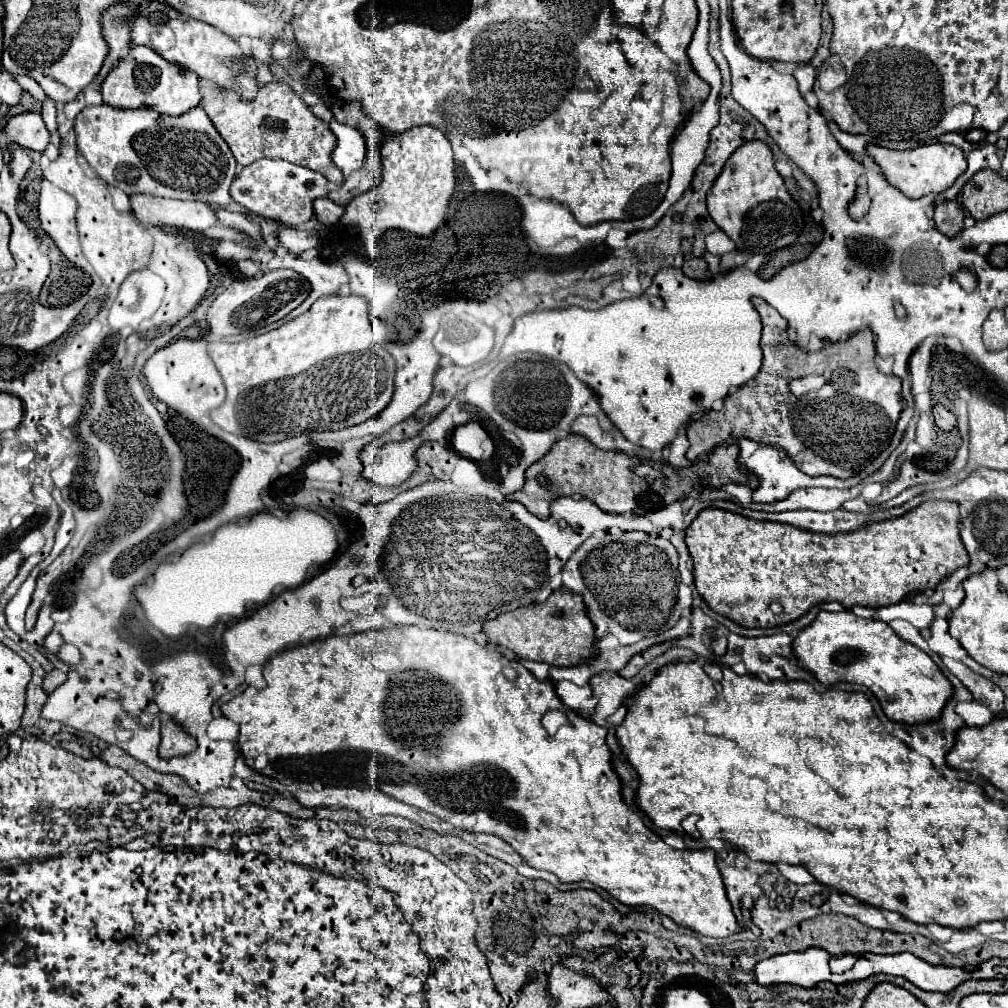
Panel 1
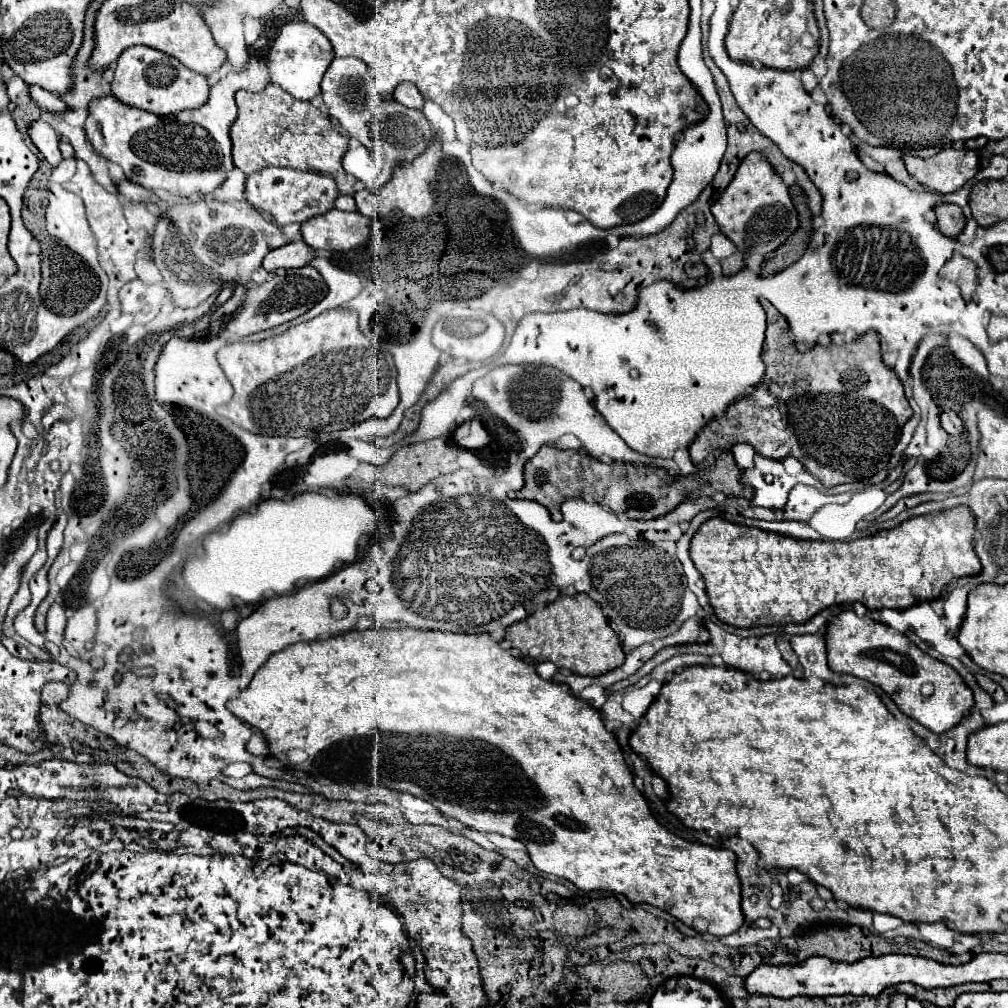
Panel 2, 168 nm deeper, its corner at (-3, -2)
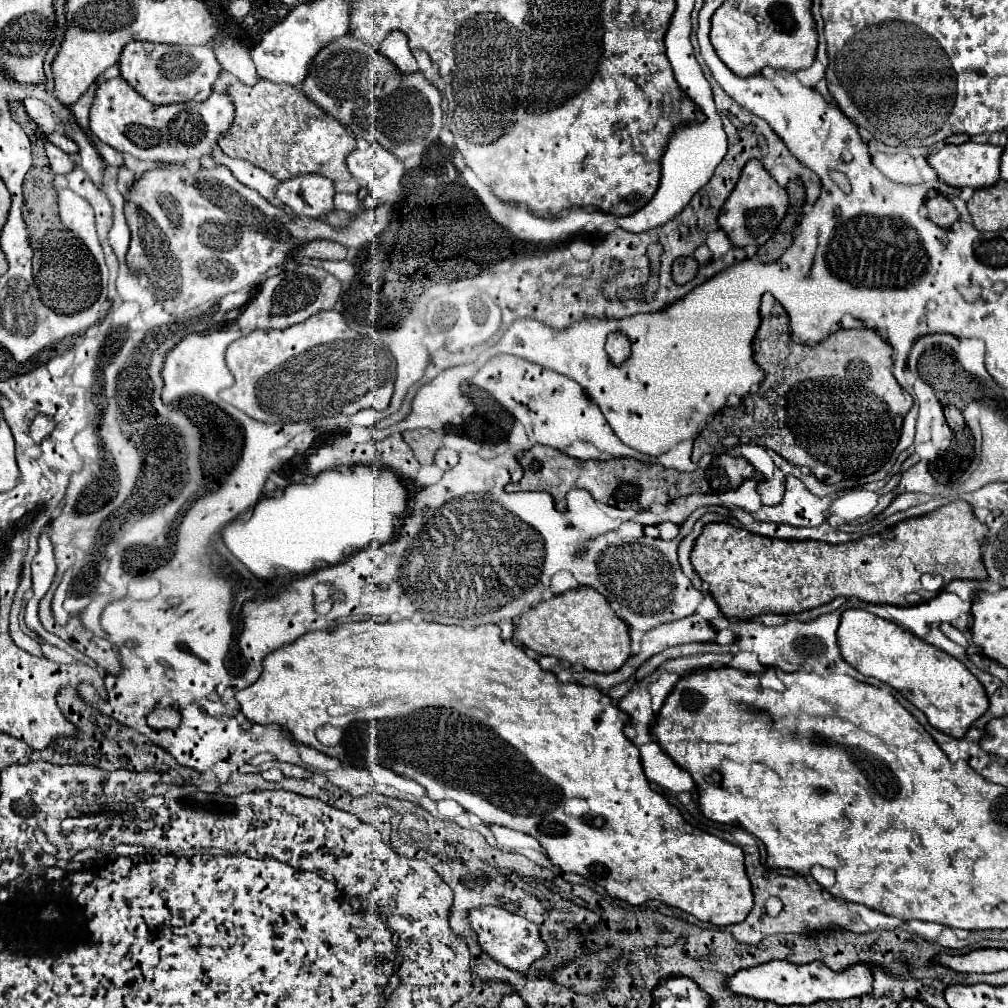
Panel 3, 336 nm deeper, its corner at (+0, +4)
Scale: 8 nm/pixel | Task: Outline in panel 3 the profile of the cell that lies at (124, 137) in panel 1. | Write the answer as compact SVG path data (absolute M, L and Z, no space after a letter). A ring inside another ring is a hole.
M122 77L98 85L90 107L90 129L106 145L116 151L130 153L136 159L152 161L160 167L172 163L188 163L210 155L220 137L224 137L234 121L234 103L224 91L212 91L204 103L152 105L140 97Z

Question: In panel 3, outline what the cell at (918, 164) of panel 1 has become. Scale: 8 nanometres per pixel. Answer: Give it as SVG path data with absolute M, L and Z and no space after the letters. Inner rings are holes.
M968 141L964 145L944 145L944 149L940 149L936 153L930 153L928 155L928 165L938 173L938 179L944 181L946 185L960 187L960 189L962 187L978 189L978 187L994 185L998 181L1000 153L1002 153L1002 147L998 147L998 145L990 145L990 143L978 145L978 143Z

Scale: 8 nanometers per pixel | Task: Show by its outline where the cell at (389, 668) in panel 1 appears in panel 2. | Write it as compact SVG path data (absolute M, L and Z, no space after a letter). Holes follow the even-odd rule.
M371 627L365 631L349 631L331 635L327 639L315 639L311 643L297 643L285 647L283 651L271 655L263 667L255 673L249 687L235 699L227 701L227 709L239 717L241 721L249 723L251 727L259 729L263 737L269 741L269 753L285 763L287 749L303 749L307 753L307 761L303 769L309 775L319 775L325 779L335 779L343 783L379 783L397 791L407 791L411 795L419 795L425 801L433 803L443 815L459 819L463 825L487 831L509 835L525 843L533 865L543 871L557 875L575 883L583 891L609 891L621 893L631 903L649 903L659 907L685 925L691 925L695 917L703 917L709 923L709 933L723 937L735 933L743 925L743 911L741 911L741 883L735 871L737 855L729 849L713 849L709 845L691 843L675 833L667 831L651 813L643 793L633 785L631 767L625 763L623 751L611 731L605 729L601 713L589 705L589 701L579 699L567 691L567 685L545 681L537 675L535 667L525 663L523 659L513 657L509 651L501 649L499 643L489 633L479 635L459 635L459 633L441 633L429 629L383 629Z

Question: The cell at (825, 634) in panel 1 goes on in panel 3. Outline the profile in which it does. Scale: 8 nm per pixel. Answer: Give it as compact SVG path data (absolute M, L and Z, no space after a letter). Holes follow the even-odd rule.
M844 609L836 635L840 655L846 663L862 675L874 677L902 693L902 697L906 697L928 717L934 729L946 735L960 739L968 731L968 725L972 725L972 721L988 709L984 687L962 661L924 643L892 621L864 609Z

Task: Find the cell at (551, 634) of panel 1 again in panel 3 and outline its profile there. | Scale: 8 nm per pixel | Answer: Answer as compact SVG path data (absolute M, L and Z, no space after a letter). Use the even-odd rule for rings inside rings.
M578 587L532 607L520 617L514 637L538 655L554 655L562 663L582 665L598 673L616 671L630 657L628 627L610 609L606 597L592 587Z

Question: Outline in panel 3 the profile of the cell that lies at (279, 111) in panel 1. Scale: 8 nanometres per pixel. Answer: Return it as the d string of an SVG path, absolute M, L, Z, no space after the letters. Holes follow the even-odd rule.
M258 79L252 87L236 81L228 85L226 91L236 107L236 117L228 137L220 141L220 149L228 157L250 161L272 173L278 181L300 173L316 173L332 179L338 193L358 193L360 183L346 167L348 153L356 149L354 137L348 135L338 119L322 113L322 109L298 87Z

